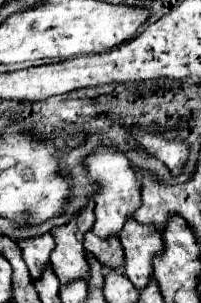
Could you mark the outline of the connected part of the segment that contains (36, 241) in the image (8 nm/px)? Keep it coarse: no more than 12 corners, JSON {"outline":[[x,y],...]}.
{"outline":[[53,236],[21,240],[31,278],[41,278],[53,252]]}

